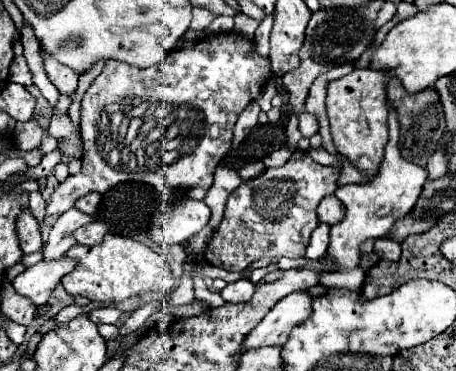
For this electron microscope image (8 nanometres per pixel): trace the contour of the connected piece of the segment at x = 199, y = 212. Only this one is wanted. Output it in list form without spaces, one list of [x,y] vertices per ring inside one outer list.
[[[176,201],[162,205],[148,225],[148,235],[158,245],[182,245],[210,221],[204,201]]]

